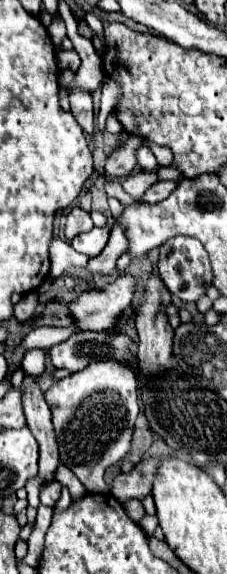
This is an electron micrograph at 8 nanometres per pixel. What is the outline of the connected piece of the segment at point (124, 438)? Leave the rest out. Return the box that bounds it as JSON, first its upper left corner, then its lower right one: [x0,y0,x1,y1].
[44,362,140,492]

